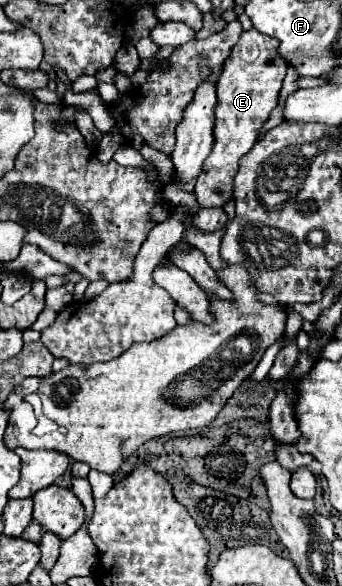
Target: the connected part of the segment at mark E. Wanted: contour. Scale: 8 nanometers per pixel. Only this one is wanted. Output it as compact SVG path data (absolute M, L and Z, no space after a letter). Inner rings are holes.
M257 30L241 34L233 46L231 56L225 60L223 74L217 82L217 108L215 108L215 144L211 154L205 158L203 172L195 186L195 196L201 208L223 208L233 200L233 178L239 168L239 160L259 140L261 126L269 120L271 110L277 106L279 90L285 78L285 62L277 56L277 40ZM257 48L257 58L255 58Z

